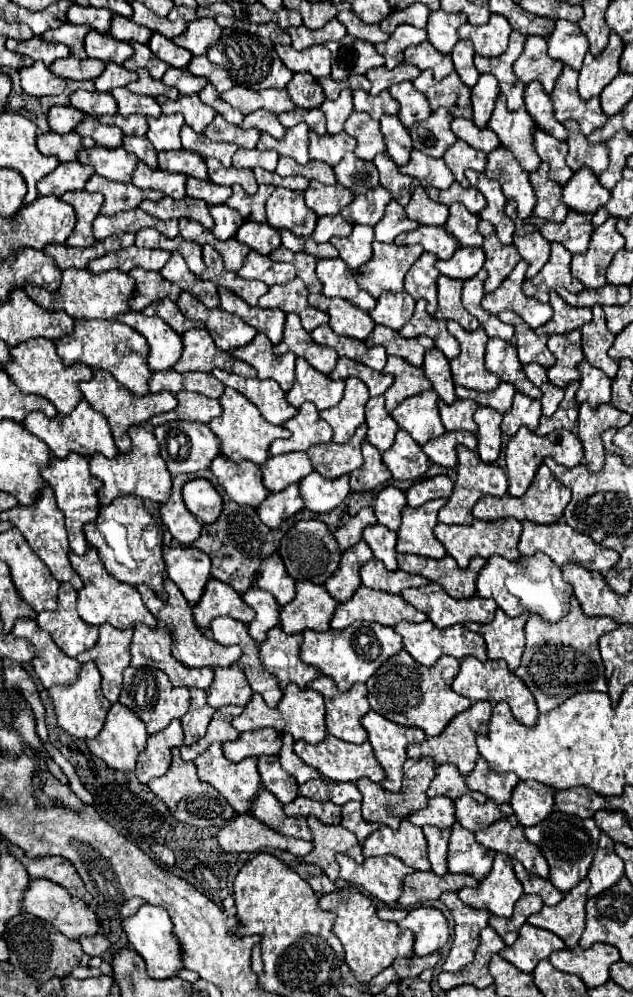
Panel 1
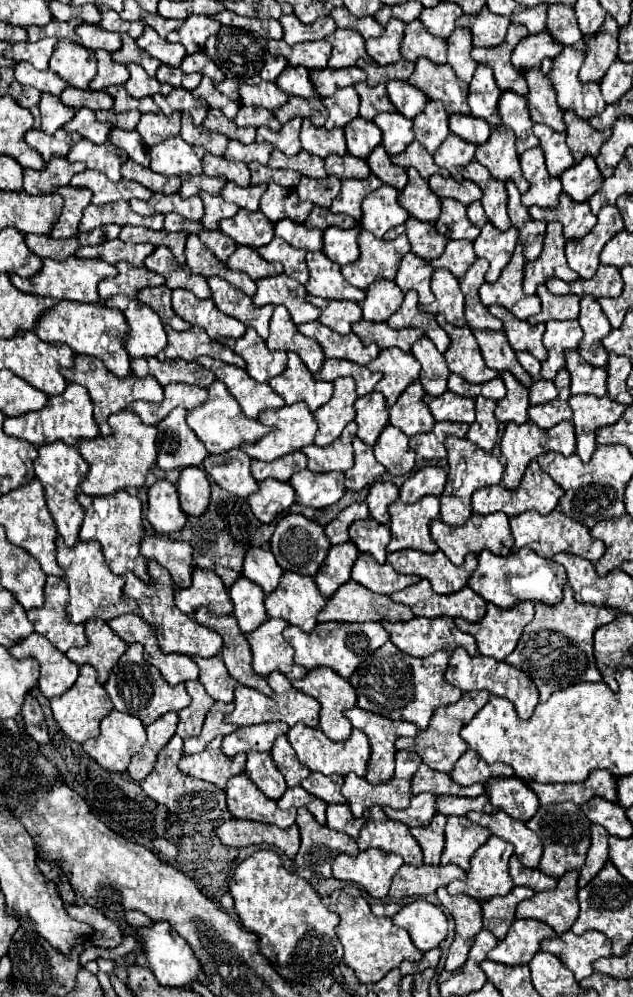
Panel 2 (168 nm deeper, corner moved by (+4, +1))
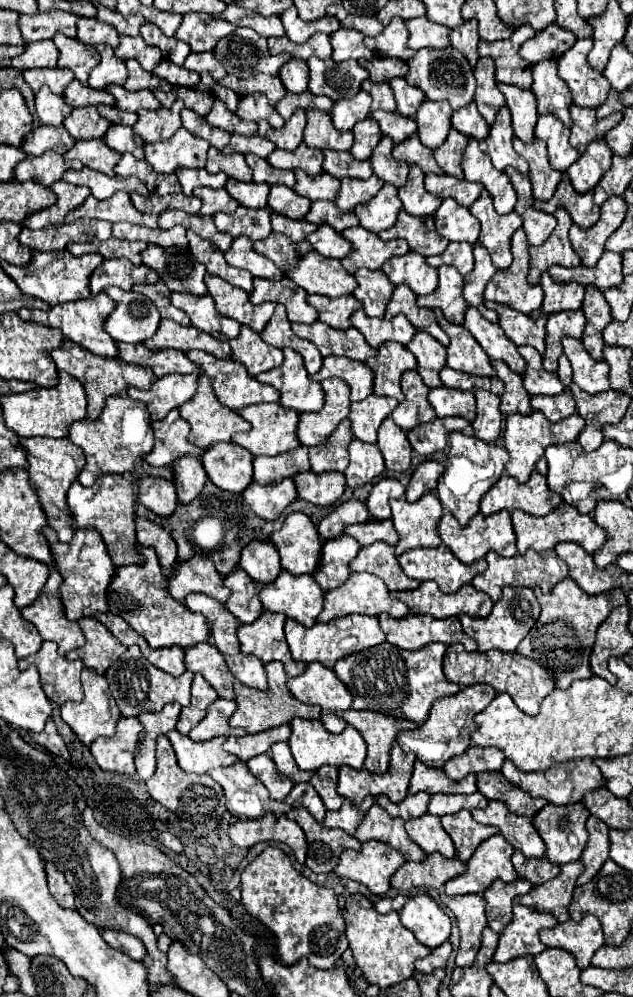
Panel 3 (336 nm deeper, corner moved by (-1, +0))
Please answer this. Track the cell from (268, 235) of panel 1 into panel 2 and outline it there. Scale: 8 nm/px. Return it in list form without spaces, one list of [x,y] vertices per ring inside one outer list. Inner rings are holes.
[[[238,210],[234,218],[222,220],[220,230],[230,236],[240,246],[250,246],[254,250],[266,246],[274,238],[274,224],[258,210],[258,212],[246,212]]]

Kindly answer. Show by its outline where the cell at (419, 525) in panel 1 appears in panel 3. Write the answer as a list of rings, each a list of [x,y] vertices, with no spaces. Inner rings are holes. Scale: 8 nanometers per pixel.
[[[427,493],[415,503],[409,503],[405,499],[393,499],[389,505],[393,509],[391,519],[399,533],[399,543],[395,545],[397,557],[407,549],[441,545],[437,523],[443,515],[443,507],[435,493]]]

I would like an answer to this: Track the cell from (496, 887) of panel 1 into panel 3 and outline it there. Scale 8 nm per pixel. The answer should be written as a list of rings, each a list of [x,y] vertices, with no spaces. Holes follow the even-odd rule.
[[[503,835],[485,839],[467,861],[467,871],[463,875],[457,875],[455,879],[449,879],[443,891],[451,897],[467,893],[483,895],[483,891],[495,879],[503,879],[505,883],[515,881],[517,871],[511,865],[511,853],[513,847],[507,839],[503,839]]]

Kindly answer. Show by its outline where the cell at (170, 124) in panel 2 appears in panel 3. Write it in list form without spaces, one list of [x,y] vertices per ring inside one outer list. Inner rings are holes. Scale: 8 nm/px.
[[[175,101],[173,107],[169,107],[169,109],[165,109],[165,107],[159,107],[155,111],[143,109],[137,113],[139,119],[133,125],[133,131],[137,135],[141,135],[143,141],[147,141],[147,143],[169,139],[181,127],[181,117],[179,117],[181,109],[183,109],[181,101]]]

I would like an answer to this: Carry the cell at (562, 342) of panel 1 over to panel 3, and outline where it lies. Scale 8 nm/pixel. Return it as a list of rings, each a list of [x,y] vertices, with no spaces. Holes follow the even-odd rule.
[[[561,311],[547,317],[545,331],[547,331],[547,351],[543,355],[543,367],[547,371],[557,371],[557,359],[563,353],[561,339],[565,335],[581,339],[585,327],[585,315],[583,311]]]

